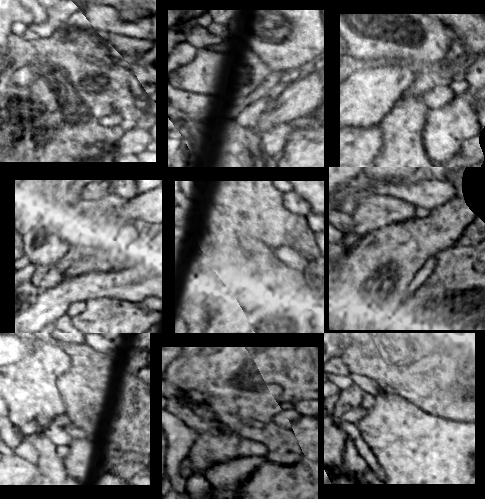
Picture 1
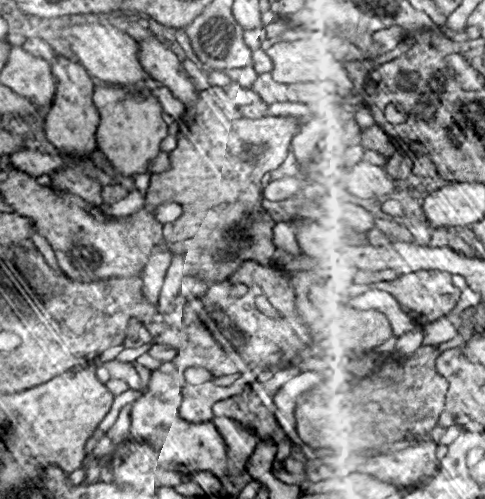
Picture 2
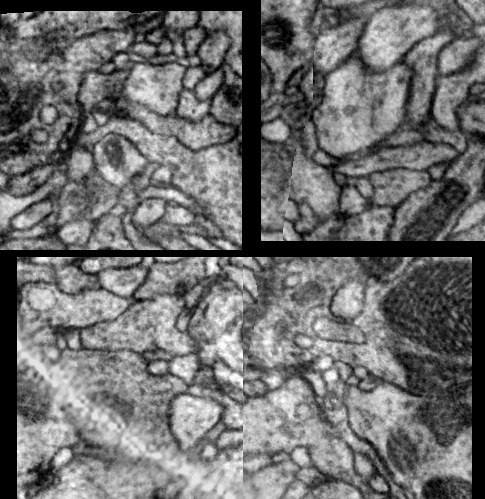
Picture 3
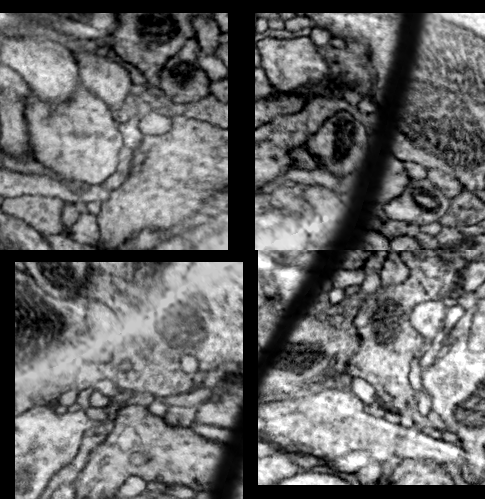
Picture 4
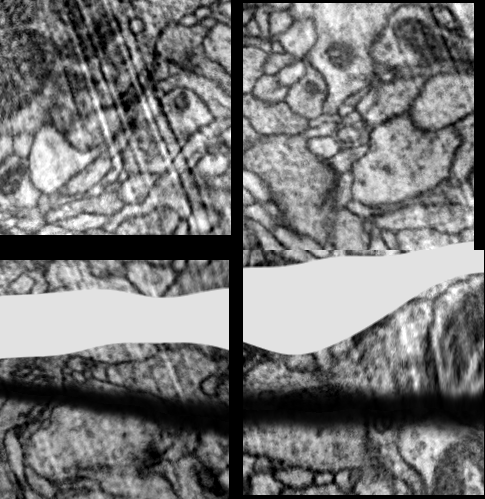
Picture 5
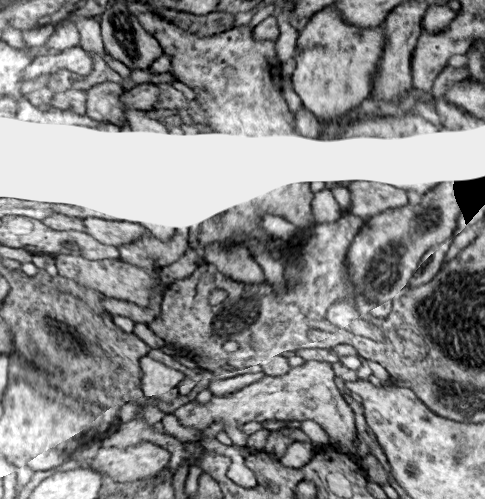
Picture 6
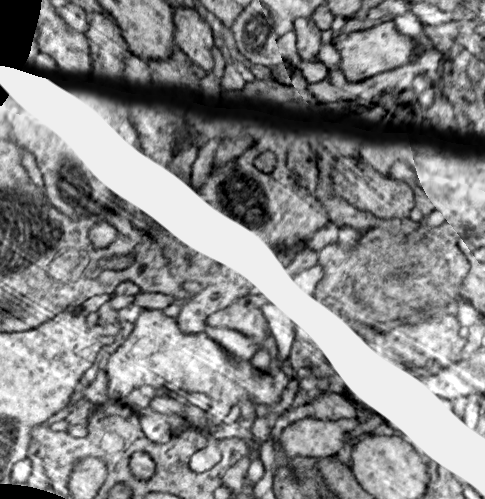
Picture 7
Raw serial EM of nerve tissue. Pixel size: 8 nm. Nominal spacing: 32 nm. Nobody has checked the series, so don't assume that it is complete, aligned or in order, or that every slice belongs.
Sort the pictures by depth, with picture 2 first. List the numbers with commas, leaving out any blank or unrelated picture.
2, 1, 7, 6, 4, 3, 5

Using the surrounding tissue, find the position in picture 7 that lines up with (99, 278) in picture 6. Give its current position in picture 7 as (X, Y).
(374, 196)

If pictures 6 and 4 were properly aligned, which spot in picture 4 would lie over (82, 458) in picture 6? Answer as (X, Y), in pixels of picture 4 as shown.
(304, 463)

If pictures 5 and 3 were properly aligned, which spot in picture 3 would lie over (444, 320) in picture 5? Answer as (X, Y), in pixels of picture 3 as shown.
(407, 222)

